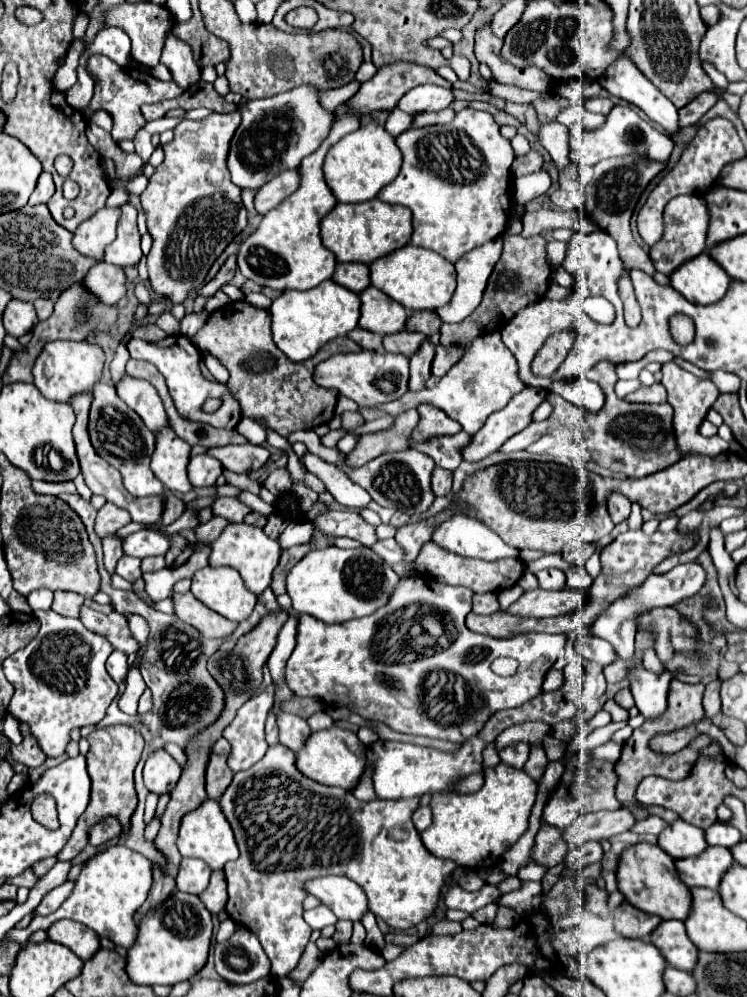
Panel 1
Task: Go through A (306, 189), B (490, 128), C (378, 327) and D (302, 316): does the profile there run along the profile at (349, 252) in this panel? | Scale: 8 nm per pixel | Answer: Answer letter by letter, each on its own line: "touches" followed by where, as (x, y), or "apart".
A: touches (320, 236)
B: touches (404, 207)
C: apart
D: apart

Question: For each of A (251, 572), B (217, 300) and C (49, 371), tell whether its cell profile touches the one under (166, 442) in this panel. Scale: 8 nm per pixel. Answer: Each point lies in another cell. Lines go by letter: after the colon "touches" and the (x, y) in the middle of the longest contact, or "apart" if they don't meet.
A: apart
B: apart
C: apart

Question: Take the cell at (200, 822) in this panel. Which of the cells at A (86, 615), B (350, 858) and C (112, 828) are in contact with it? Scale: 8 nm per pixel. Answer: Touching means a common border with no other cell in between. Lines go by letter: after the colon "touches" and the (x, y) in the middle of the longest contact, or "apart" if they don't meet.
A: apart
B: touches (233, 834)
C: apart

